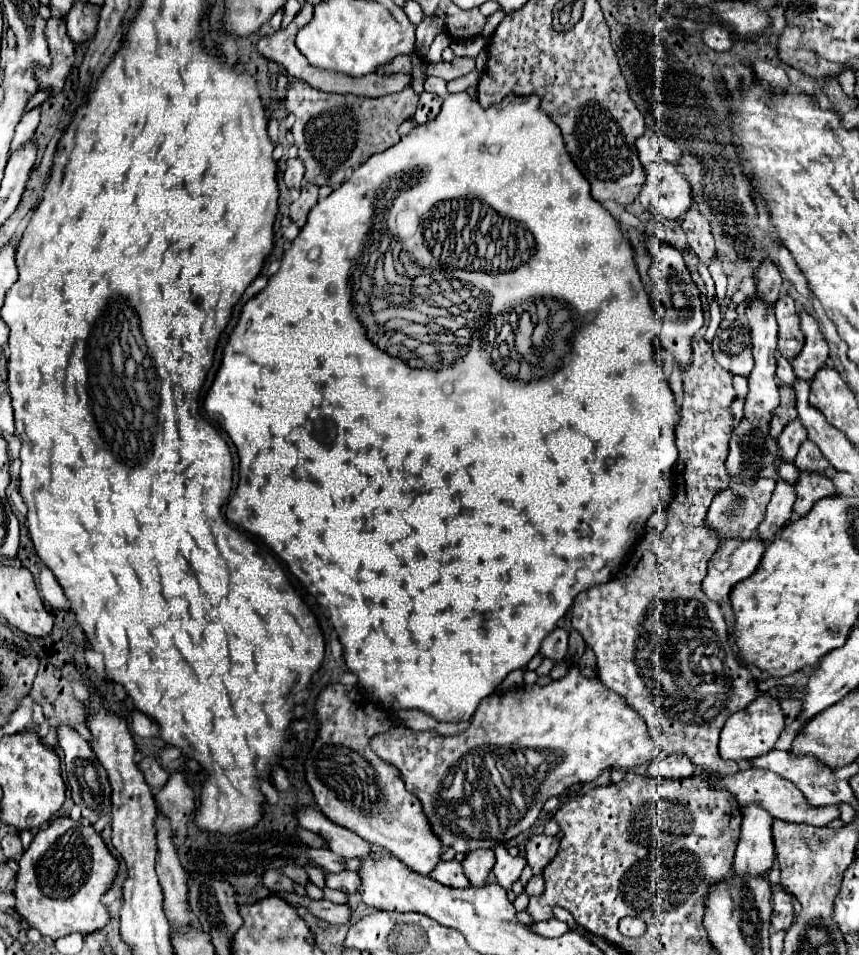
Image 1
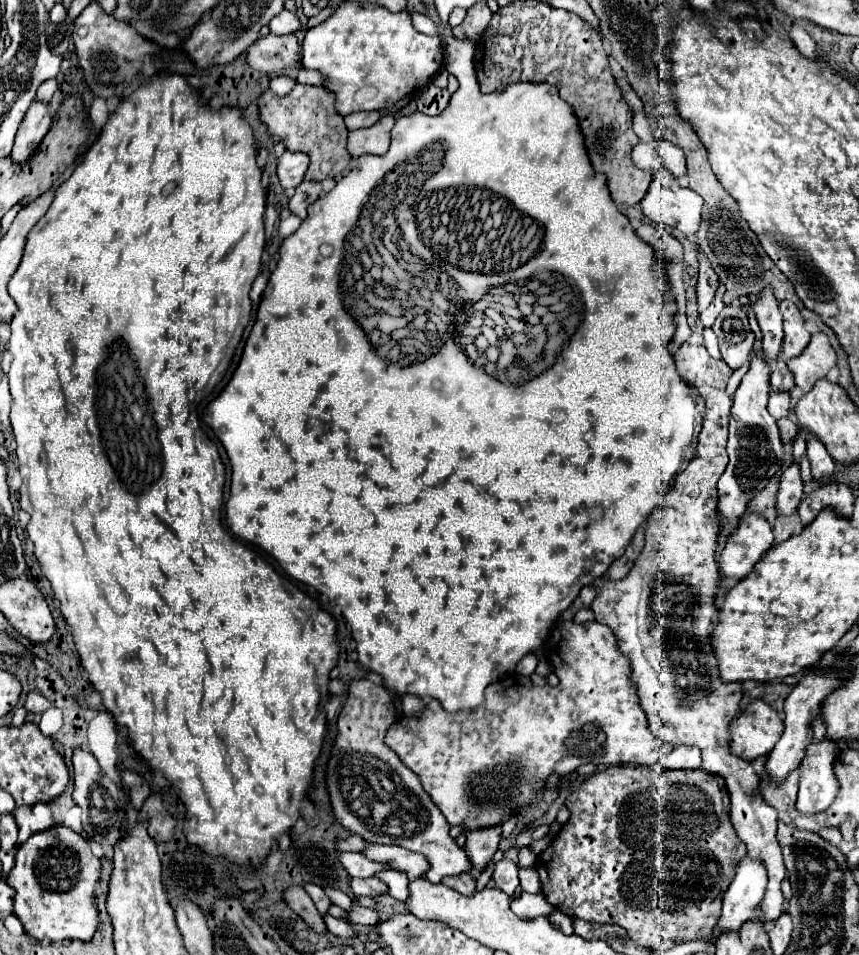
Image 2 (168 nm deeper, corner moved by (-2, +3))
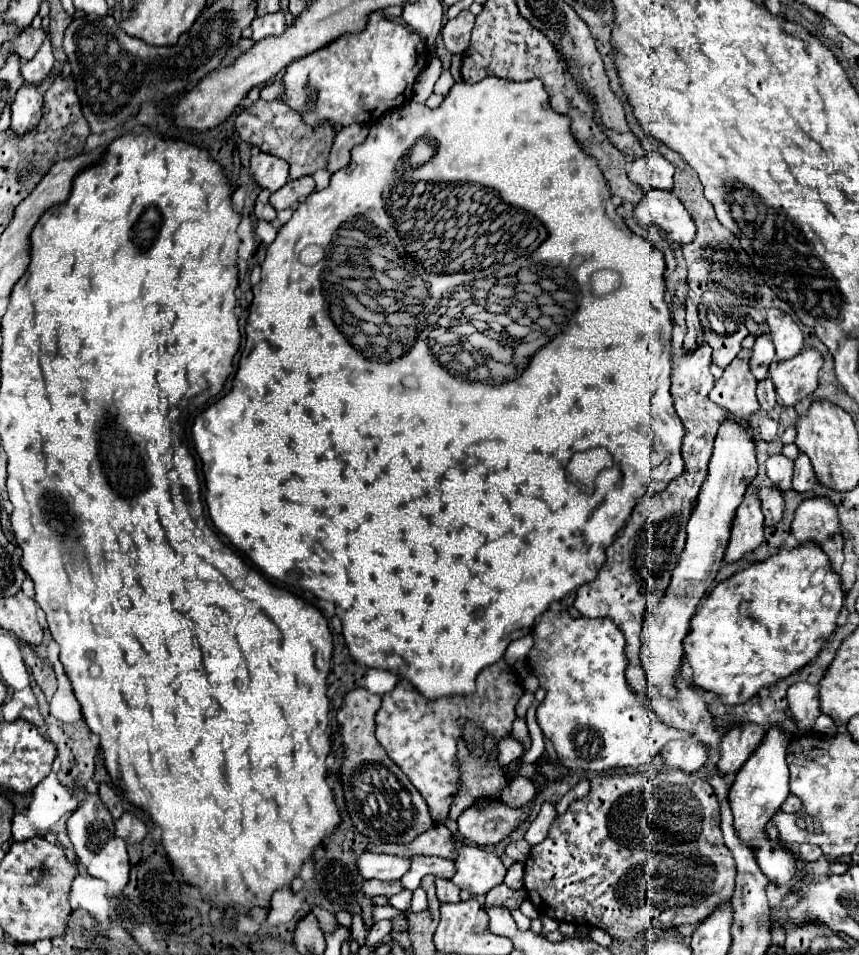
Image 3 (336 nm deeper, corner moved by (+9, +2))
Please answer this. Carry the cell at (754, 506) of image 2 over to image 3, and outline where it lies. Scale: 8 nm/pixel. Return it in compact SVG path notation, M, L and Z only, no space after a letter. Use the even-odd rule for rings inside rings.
M770 486L770 488L760 488L758 496L762 500L762 510L764 510L764 524L766 526L774 526L780 522L782 514L784 514L784 496L782 492L778 492L778 488Z

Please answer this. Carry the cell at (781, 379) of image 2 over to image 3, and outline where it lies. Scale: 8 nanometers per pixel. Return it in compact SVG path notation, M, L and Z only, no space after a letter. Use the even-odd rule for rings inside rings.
M770 378L768 380L762 380L758 384L756 394L758 394L758 402L760 402L760 408L762 410L766 410L766 412L774 410L774 406L776 406L776 388L774 388L774 384L772 384Z

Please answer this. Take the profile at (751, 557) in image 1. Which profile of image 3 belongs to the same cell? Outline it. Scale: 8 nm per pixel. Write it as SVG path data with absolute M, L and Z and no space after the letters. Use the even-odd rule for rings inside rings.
M748 490L732 522L724 562L732 564L740 560L746 552L752 552L754 548L758 548L762 542L762 536L764 536L764 516L760 510L760 500L756 492Z

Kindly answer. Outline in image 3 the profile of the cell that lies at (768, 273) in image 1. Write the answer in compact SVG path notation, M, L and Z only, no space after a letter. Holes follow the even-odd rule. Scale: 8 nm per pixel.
M758 336L752 358L750 358L750 370L754 372L756 380L766 380L768 378L768 366L774 360L774 344L770 342L768 336Z

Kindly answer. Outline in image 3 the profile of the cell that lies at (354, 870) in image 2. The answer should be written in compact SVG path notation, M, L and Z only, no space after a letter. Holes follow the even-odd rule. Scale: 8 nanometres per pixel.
M364 852L358 858L358 870L364 878L376 880L398 880L410 870L410 858L390 856L390 854L374 854Z

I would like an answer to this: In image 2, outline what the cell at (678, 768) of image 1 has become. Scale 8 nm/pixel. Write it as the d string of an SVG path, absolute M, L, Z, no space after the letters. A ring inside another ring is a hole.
M679 745L667 757L661 759L661 767L665 767L665 769L699 769L701 751L697 747Z

